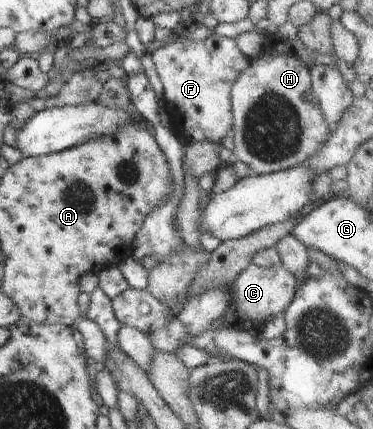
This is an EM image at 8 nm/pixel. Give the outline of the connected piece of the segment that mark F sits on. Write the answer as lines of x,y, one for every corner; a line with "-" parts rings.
220,29
211,30
209,36
198,42
174,39
161,48
150,52
155,70
163,84
163,107
170,115
176,133
189,142
213,141
221,143
231,132
233,125
231,88
239,75
249,67
250,60
239,51
234,38
227,37

